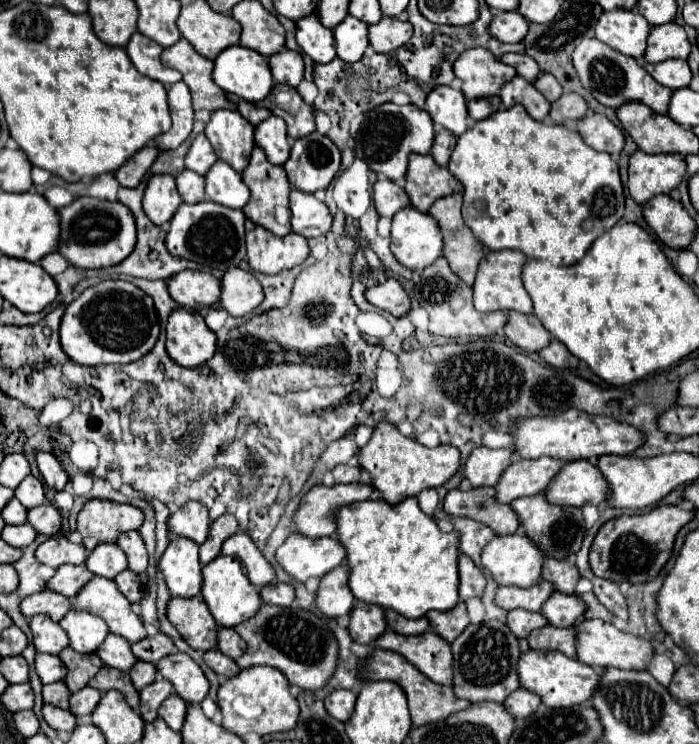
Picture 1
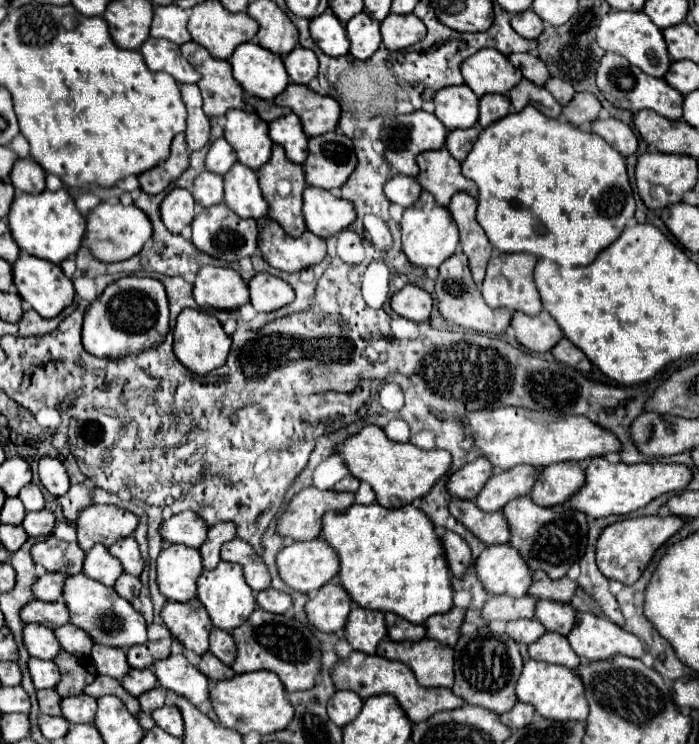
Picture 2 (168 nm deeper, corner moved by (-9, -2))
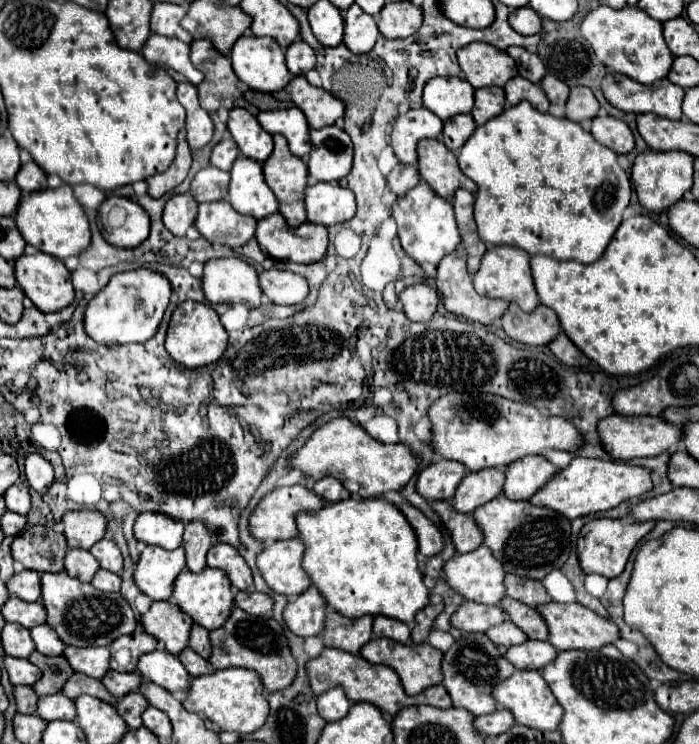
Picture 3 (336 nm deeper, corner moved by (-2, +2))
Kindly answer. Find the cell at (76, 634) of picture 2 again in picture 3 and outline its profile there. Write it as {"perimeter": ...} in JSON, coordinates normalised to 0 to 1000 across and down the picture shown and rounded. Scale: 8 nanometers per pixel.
{"perimeter":[[[67,839],[44,844],[44,858],[50,863],[50,874],[62,882],[84,882],[93,874],[93,866],[82,860],[82,852],[76,852],[76,844],[67,844]]]}

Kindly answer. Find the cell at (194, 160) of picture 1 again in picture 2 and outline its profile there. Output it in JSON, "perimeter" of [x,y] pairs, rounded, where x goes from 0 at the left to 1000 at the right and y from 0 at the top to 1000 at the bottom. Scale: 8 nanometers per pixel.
{"perimeter":[[[309,185],[300,194],[300,202],[295,207],[295,226],[306,234],[323,234],[329,223],[338,218],[338,204],[332,204],[329,194],[320,185]]]}

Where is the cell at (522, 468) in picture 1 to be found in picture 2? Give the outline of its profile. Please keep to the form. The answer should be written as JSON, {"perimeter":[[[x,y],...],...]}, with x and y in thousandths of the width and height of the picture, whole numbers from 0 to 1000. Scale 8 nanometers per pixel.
{"perimeter":[[[758,624],[738,626],[732,632],[721,632],[707,637],[692,659],[684,664],[681,677],[692,688],[710,688],[718,685],[730,672],[755,667],[773,642],[775,629],[764,629]]]}

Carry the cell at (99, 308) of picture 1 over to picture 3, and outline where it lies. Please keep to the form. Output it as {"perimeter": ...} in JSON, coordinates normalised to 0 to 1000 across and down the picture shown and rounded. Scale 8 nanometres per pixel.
{"perimeter":[[[210,360],[165,368],[159,379],[127,406],[122,417],[122,444],[139,462],[150,465],[207,460],[225,446],[245,392],[242,376],[233,368]]]}

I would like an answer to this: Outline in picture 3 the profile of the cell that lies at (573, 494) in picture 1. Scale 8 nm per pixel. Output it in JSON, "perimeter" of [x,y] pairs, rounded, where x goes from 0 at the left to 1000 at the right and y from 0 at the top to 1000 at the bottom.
{"perimeter":[[[748,613],[722,626],[720,664],[728,672],[757,672],[757,667],[763,667],[768,656],[777,656],[780,648],[797,637],[797,632],[800,629],[794,629],[777,613]]]}

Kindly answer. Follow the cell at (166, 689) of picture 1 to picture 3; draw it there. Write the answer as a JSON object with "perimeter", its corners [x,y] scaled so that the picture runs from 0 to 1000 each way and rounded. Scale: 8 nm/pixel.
{"perimeter":[[[187,930],[182,935],[176,935],[165,952],[170,957],[170,962],[182,970],[185,978],[199,978],[202,976],[202,960],[205,954],[213,949],[213,944],[202,935],[202,930]]]}

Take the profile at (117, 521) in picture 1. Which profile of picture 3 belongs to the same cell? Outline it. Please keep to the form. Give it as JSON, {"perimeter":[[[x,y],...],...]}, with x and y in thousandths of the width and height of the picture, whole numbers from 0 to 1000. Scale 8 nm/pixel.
{"perimeter":[[[133,685],[96,688],[90,694],[90,718],[96,723],[99,737],[127,739],[139,726],[147,723],[150,704],[150,694]]]}

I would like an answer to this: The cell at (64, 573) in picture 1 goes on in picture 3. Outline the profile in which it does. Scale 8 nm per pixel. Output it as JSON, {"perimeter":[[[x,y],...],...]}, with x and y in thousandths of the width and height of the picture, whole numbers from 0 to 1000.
{"perimeter":[[[33,766],[27,772],[19,772],[7,788],[16,801],[24,801],[36,809],[53,809],[59,804],[59,785],[53,785],[53,780],[56,769]]]}

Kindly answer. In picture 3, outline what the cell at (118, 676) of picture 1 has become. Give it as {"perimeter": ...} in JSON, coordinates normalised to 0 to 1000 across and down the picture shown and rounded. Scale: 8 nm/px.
{"perimeter":[[[107,903],[104,909],[99,909],[96,917],[90,919],[87,930],[93,935],[99,935],[102,941],[107,941],[116,933],[127,933],[127,935],[136,935],[136,938],[159,946],[159,949],[167,944],[162,935],[156,935],[156,930],[150,930],[150,925],[144,925],[144,914],[133,914],[116,903]]]}

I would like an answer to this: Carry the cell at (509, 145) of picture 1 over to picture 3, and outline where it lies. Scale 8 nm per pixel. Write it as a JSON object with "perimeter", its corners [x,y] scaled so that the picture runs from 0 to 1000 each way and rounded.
{"perimeter":[[[742,137],[717,151],[717,156],[682,169],[654,212],[662,234],[685,250],[680,263],[680,298],[685,320],[697,331],[725,328],[751,336],[757,344],[780,341],[797,349],[845,355],[868,333],[903,269],[900,237],[886,223],[877,202],[857,194],[848,180],[837,177],[825,164],[768,151],[754,137]]]}

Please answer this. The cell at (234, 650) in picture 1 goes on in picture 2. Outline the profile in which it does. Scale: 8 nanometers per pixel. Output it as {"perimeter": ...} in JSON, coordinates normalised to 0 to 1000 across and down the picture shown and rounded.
{"perimeter":[[[303,844],[303,849],[300,849],[300,876],[309,884],[315,884],[320,892],[329,895],[340,882],[340,871],[338,871],[332,852],[326,852],[315,844]]]}

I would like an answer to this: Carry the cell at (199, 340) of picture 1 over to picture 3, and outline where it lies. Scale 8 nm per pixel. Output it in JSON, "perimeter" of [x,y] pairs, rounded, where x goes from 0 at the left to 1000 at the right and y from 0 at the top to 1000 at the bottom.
{"perimeter":[[[265,406],[265,409],[256,409],[245,425],[236,468],[245,476],[245,481],[250,487],[256,487],[259,492],[285,495],[285,492],[310,487],[325,468],[325,457],[328,457],[328,452],[319,441],[319,435],[313,433],[310,419],[299,409]]]}

